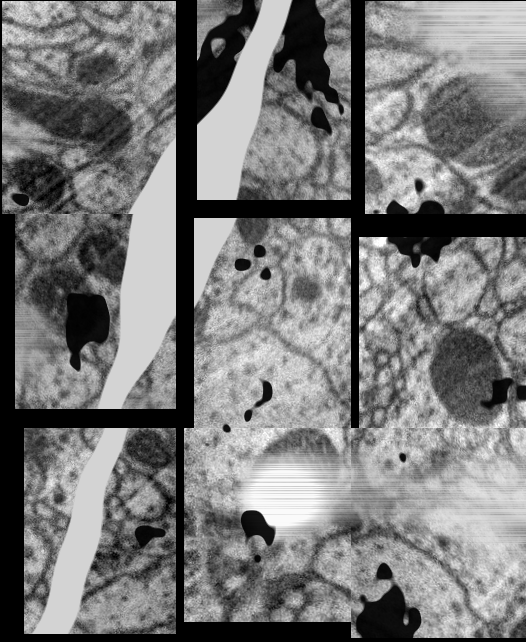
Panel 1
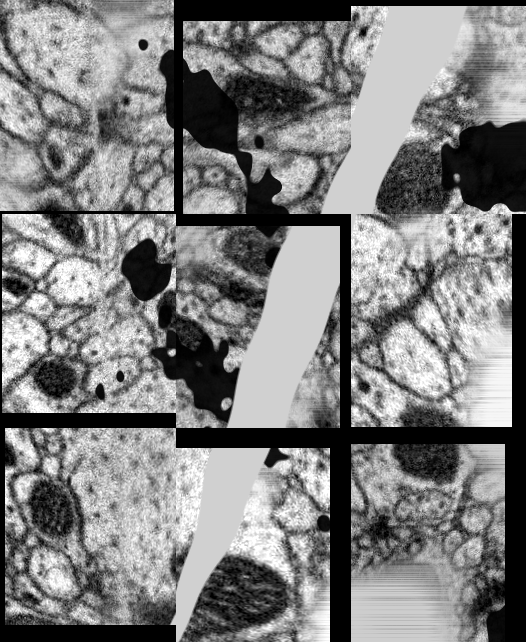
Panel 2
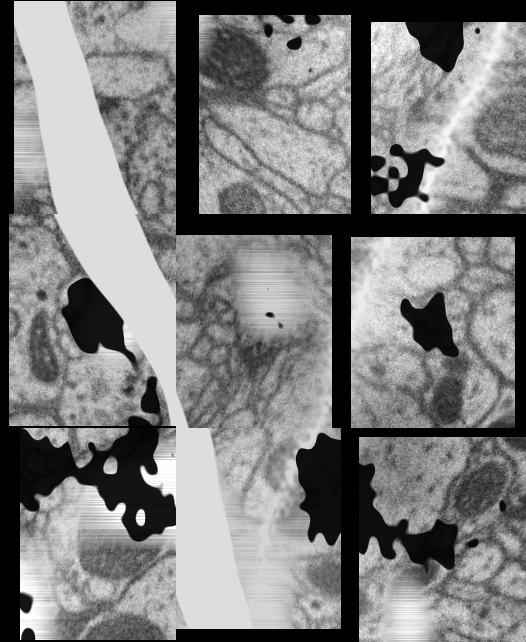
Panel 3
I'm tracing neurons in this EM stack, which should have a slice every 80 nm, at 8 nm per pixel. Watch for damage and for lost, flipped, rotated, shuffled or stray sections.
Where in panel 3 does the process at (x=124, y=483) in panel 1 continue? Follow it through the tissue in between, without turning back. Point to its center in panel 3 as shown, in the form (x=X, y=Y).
(x=481, y=563)

